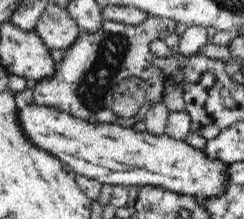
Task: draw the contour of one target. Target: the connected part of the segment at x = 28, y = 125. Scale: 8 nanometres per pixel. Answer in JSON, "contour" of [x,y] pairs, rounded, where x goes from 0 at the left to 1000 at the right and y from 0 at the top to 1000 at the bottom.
{"contour":[[[107,475],[74,493],[66,553],[98,626],[168,689],[201,694],[295,785],[385,813],[418,840],[664,849],[742,890],[885,895],[926,858],[926,749],[877,731],[828,680],[689,616],[557,603],[467,562],[402,562],[295,530],[197,475]]]}

